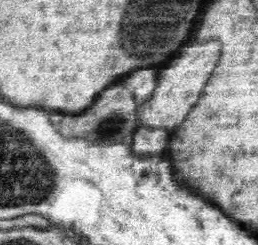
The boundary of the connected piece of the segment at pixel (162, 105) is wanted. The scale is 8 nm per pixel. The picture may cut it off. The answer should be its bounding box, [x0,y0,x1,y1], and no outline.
[138,39,223,131]

